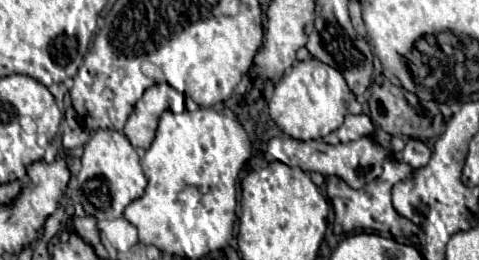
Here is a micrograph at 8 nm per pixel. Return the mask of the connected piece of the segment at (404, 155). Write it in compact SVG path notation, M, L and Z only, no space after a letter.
M409 139L407 145L405 145L405 149L403 149L401 153L397 153L395 157L397 157L399 161L409 163L411 167L419 169L419 167L425 167L425 165L429 163L431 151L429 151L419 139Z

